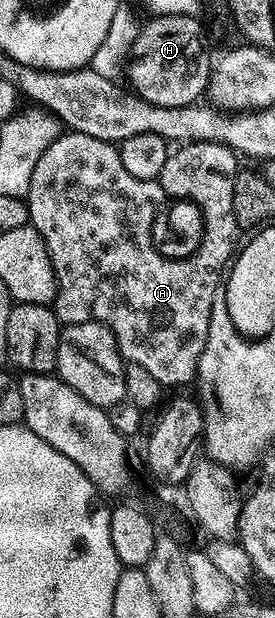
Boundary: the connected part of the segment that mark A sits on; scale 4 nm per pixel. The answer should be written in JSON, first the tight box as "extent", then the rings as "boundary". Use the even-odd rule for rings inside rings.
{"extent":[27,130,239,389],"boundary":[[[72,130],[63,132],[58,138],[43,152],[43,157],[36,163],[35,171],[32,174],[31,186],[27,203],[29,206],[29,224],[39,230],[39,234],[44,238],[45,245],[49,248],[49,255],[53,258],[53,268],[57,271],[57,280],[59,283],[59,293],[55,301],[55,311],[57,319],[62,325],[85,323],[88,320],[102,321],[108,325],[117,339],[118,350],[126,361],[130,364],[143,366],[166,389],[177,388],[180,384],[192,385],[197,378],[197,363],[205,349],[207,334],[209,333],[209,323],[211,322],[211,310],[217,297],[217,289],[221,287],[221,277],[225,275],[226,268],[229,267],[229,261],[233,259],[238,247],[239,229],[235,210],[233,209],[233,180],[237,177],[239,171],[238,153],[228,148],[226,144],[216,144],[214,140],[195,140],[182,143],[170,151],[167,162],[163,162],[163,170],[157,180],[144,180],[143,178],[134,178],[134,176],[123,167],[123,158],[119,158],[117,153],[118,145],[116,143],[92,138],[92,136],[82,132]],[[163,191],[173,200],[190,200],[201,211],[203,218],[203,238],[200,246],[195,249],[191,255],[182,260],[169,260],[163,254],[159,254],[153,246],[153,224],[154,218],[164,205]]]}

